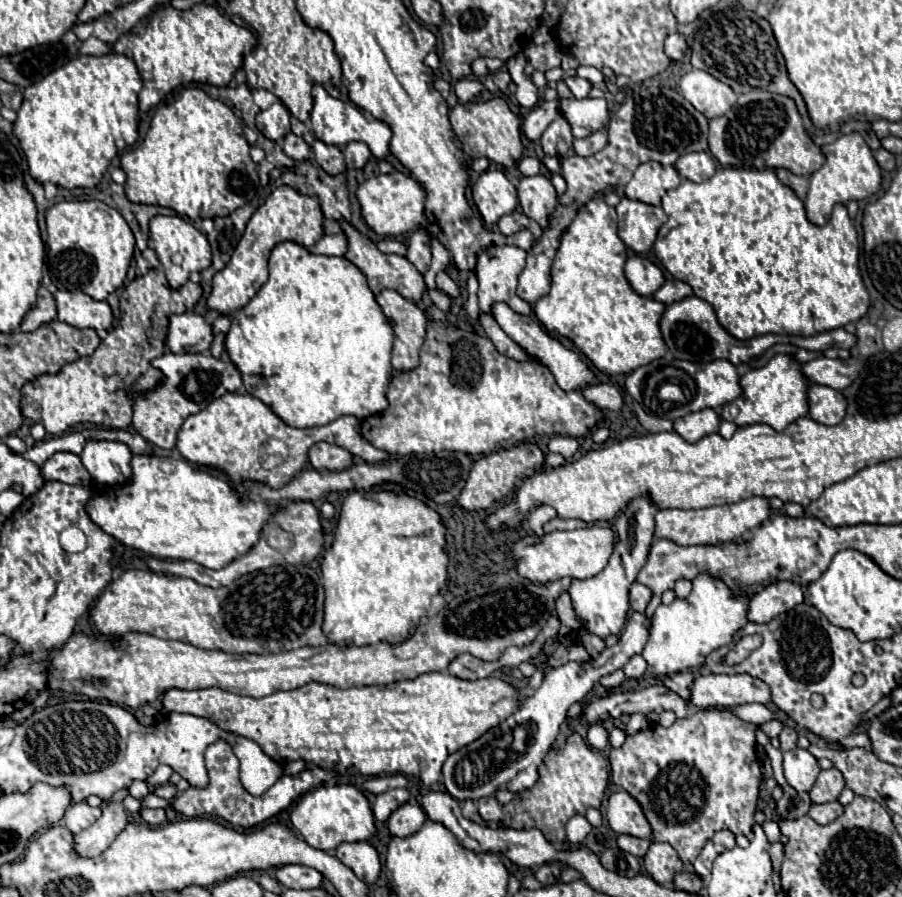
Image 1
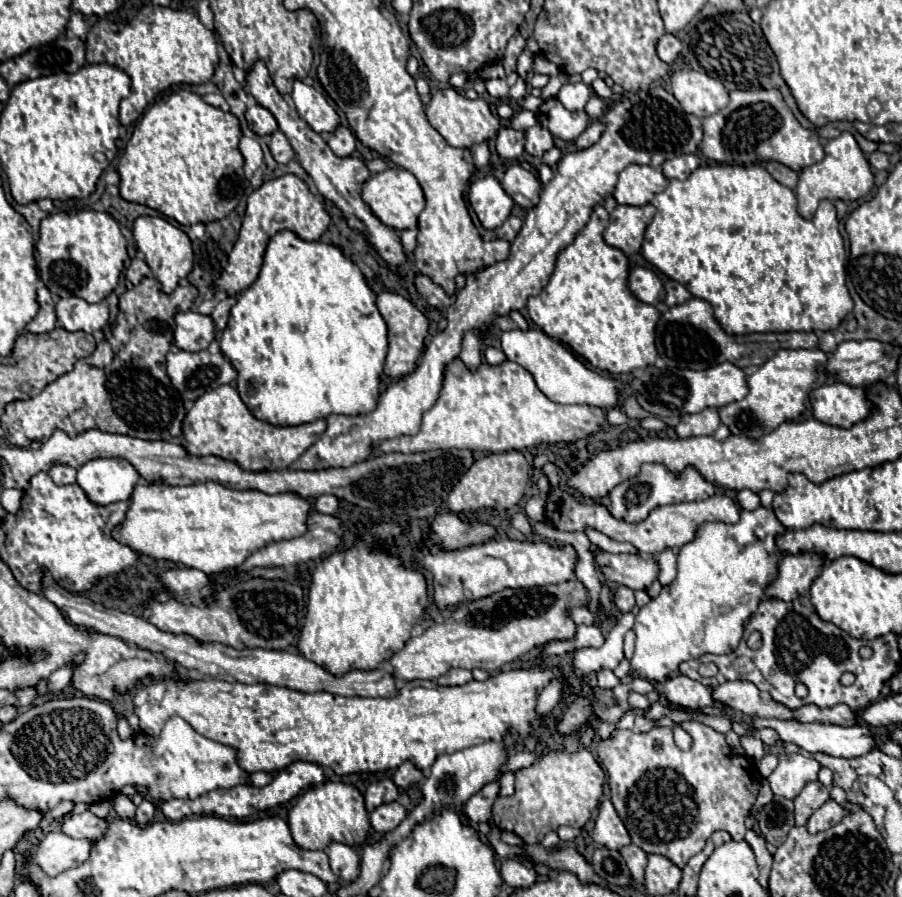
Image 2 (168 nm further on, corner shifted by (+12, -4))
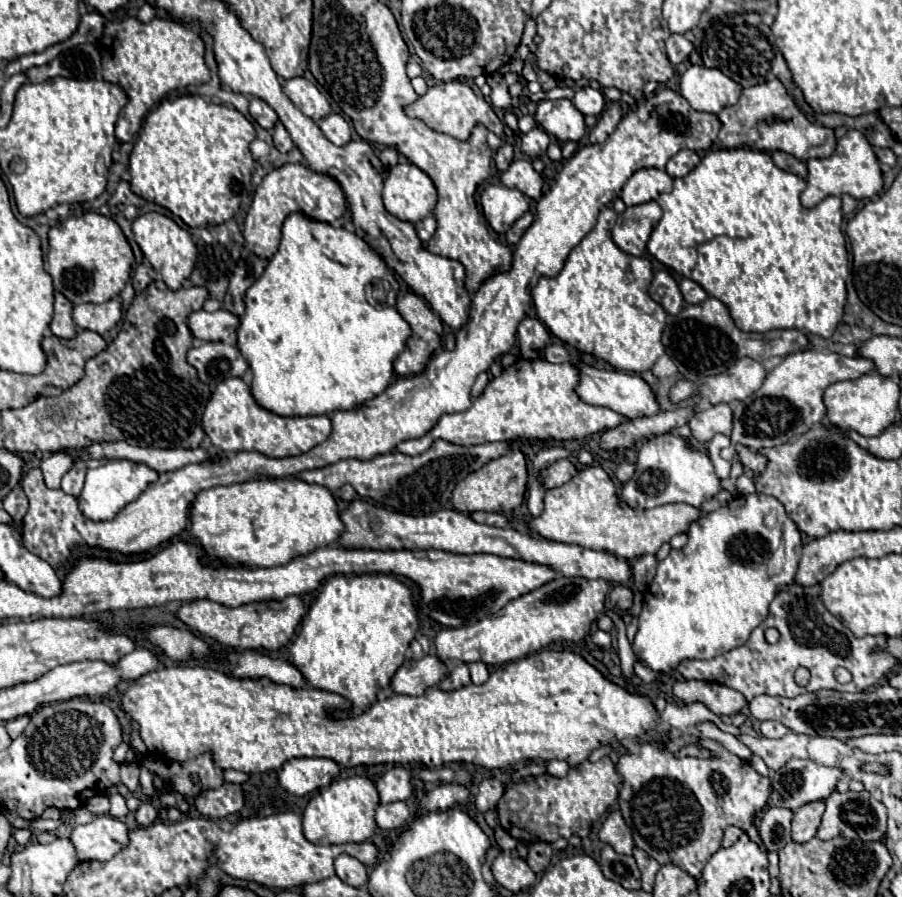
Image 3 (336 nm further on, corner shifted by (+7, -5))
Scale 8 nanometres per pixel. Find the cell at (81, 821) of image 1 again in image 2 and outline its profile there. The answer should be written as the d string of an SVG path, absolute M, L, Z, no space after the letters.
M90 810L82 814L70 814L70 818L62 820L62 832L72 838L88 838L96 842L106 830L106 822L96 818Z

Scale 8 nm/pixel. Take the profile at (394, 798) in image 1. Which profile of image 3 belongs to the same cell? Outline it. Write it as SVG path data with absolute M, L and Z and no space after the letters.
M401 765L393 767L377 781L377 791L383 805L393 803L393 801L405 801L413 793L411 771Z

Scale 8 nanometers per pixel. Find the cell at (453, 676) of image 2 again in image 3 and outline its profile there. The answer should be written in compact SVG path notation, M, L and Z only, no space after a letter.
M457 663L457 665L451 667L451 675L445 681L441 681L439 689L441 691L455 691L455 689L461 689L461 687L465 687L469 683L471 683L471 677L469 677L467 665Z

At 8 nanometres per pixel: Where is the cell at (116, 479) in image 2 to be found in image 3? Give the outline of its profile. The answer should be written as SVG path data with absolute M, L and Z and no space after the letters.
M115 459L109 461L97 469L89 469L87 477L85 477L85 487L83 493L79 497L79 509L81 513L91 519L91 521L109 521L113 519L127 503L135 501L149 483L157 481L159 473L149 469L147 465L141 463L133 463L133 461L125 461L125 459Z

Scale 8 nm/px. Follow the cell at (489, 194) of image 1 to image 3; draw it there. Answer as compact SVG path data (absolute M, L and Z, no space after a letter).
M489 185L481 193L481 207L485 219L497 233L507 233L509 227L529 209L527 197L519 189L505 185Z

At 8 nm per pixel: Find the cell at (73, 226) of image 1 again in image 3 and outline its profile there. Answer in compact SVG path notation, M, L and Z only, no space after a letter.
M85 213L83 217L69 217L57 223L49 231L49 255L47 273L53 277L55 291L77 303L105 303L117 297L133 265L133 251L121 231L121 227L105 215Z

